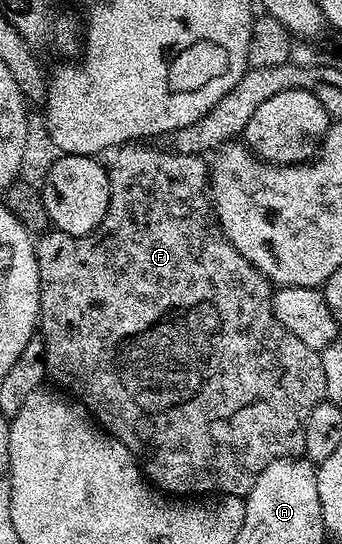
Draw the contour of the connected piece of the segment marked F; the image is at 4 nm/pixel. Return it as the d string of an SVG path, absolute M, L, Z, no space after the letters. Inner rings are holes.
M133 142L123 145L115 149L112 164L107 165L108 181L110 182L110 202L106 214L102 218L99 228L95 228L89 236L71 236L65 232L57 232L48 230L41 240L35 241L36 245L36 261L38 262L38 278L40 279L40 314L38 332L44 342L44 367L47 375L53 385L59 386L61 389L67 390L73 397L83 404L95 417L96 423L111 436L117 436L123 444L131 450L132 455L136 457L139 465L144 470L144 475L159 491L165 494L175 494L180 498L196 498L201 494L223 494L225 496L242 496L247 497L248 491L254 486L254 482L258 478L258 474L262 474L262 470L266 470L266 466L270 466L270 462L275 460L286 460L296 458L303 453L306 446L306 418L310 418L310 410L314 410L314 406L318 406L326 398L326 373L322 370L322 362L320 361L320 353L317 349L306 346L306 342L302 342L302 338L298 338L294 334L290 334L290 330L286 330L286 326L282 326L282 322L278 322L278 318L274 318L274 310L272 309L272 293L274 285L272 281L266 279L260 271L254 266L250 266L250 262L246 262L246 258L242 258L242 254L238 254L238 250L234 250L234 246L224 236L224 232L220 228L220 224L216 221L212 211L212 202L210 199L210 168L205 161L198 156L190 154L182 154L174 152L167 147L164 148L147 148L149 145L144 142Z

